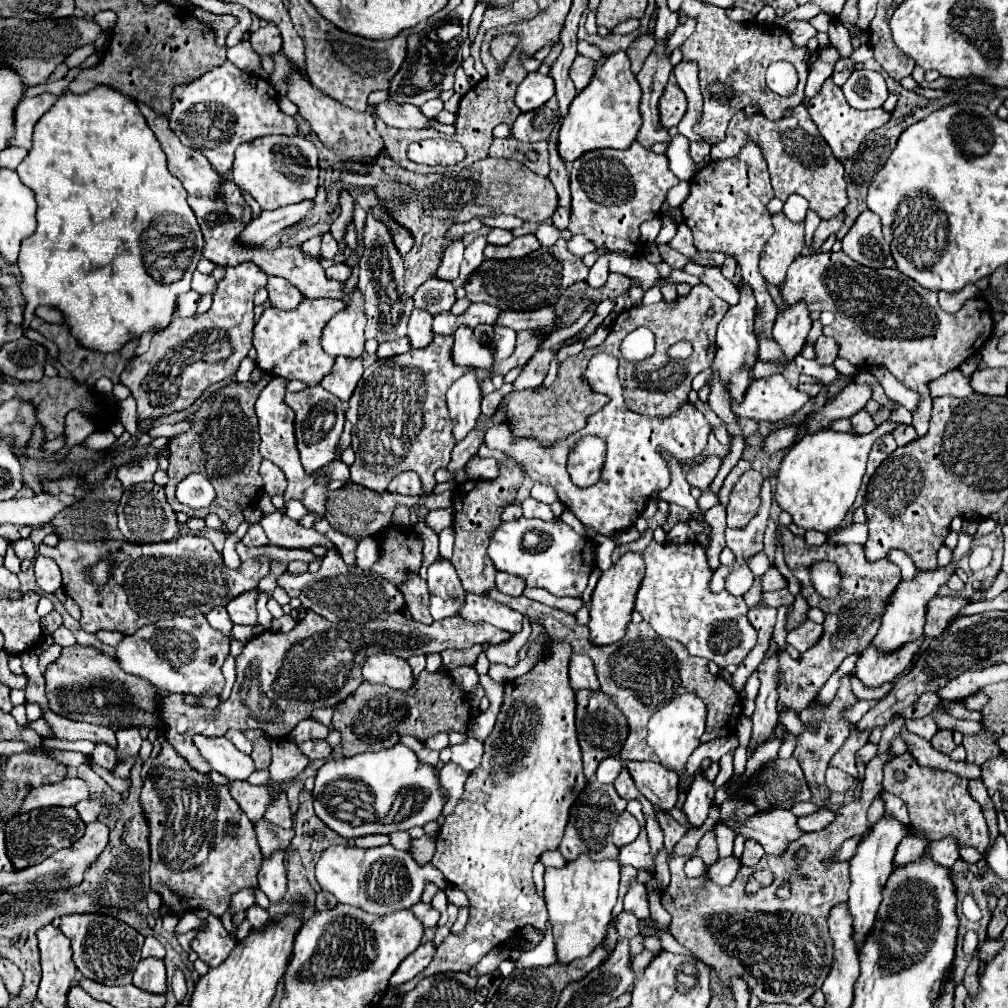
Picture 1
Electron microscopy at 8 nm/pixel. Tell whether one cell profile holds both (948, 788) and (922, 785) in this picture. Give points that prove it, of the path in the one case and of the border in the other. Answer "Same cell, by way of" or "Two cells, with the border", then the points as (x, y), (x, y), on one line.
Same cell, by way of (936, 795)

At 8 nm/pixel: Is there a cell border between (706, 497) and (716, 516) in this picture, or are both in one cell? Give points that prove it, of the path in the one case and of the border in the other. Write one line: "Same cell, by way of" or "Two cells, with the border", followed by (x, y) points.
Two cells, with the border (703, 518), (706, 515), (706, 512), (710, 510), (710, 508), (712, 508), (712, 506), (714, 506), (716, 502), (719, 501)

